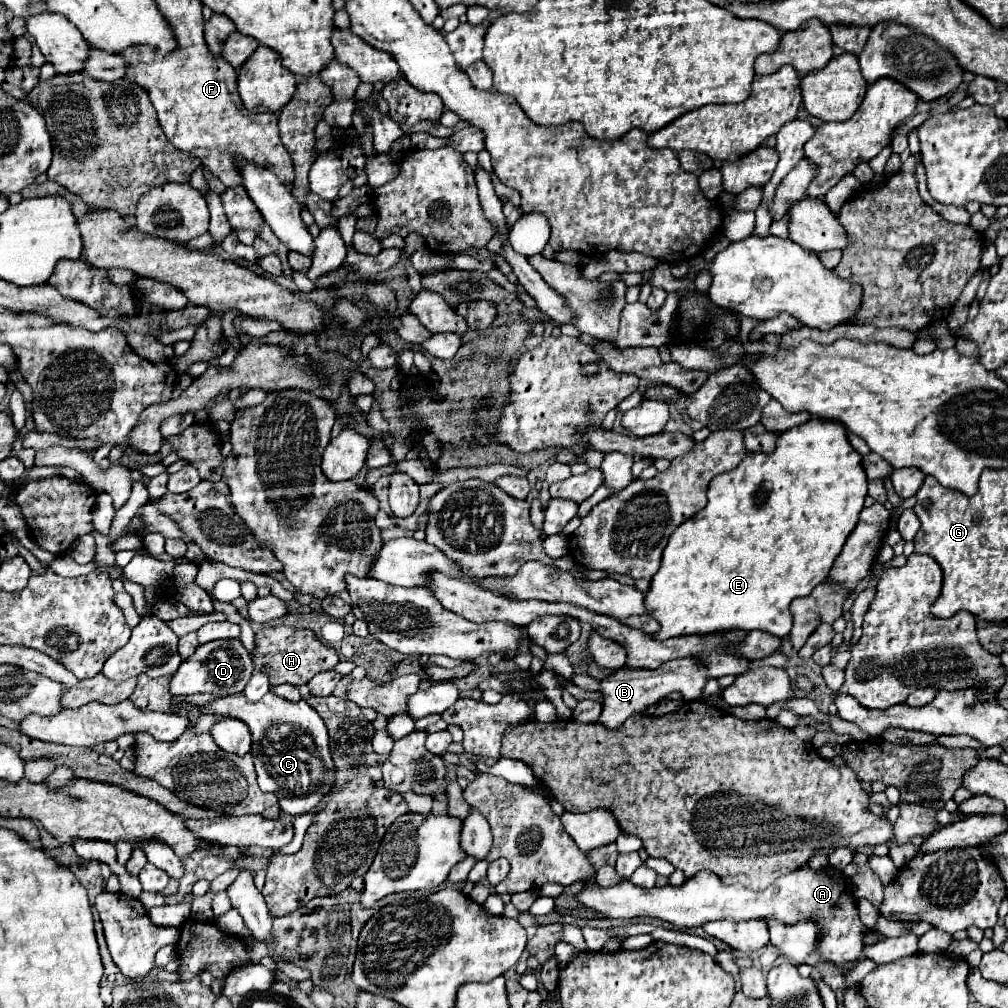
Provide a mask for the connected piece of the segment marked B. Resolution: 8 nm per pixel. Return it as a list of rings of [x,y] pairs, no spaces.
[[[677,658],[655,670],[621,668],[599,682],[599,692],[603,694],[603,712],[599,722],[605,724],[607,728],[619,728],[631,714],[643,712],[647,706],[657,704],[661,698],[675,690],[681,692],[685,700],[697,700],[701,696],[703,686],[709,680],[707,670],[709,670],[707,664],[703,664],[697,658]]]

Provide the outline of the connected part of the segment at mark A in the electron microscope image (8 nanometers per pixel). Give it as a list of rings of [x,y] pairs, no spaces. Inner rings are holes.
[[[809,866],[797,868],[795,872],[781,876],[761,892],[747,890],[739,884],[727,886],[713,872],[697,872],[697,876],[687,878],[683,886],[667,884],[643,890],[631,884],[629,880],[623,880],[609,888],[587,886],[577,894],[577,898],[587,908],[593,908],[607,918],[631,920],[637,916],[651,916],[683,928],[701,928],[711,920],[723,920],[723,918],[737,922],[773,918],[785,924],[797,924],[811,918],[817,926],[815,954],[833,964],[857,962],[865,946],[863,936],[867,926],[859,918],[851,878],[847,878],[845,874],[837,874],[831,868],[825,870],[813,870]]]

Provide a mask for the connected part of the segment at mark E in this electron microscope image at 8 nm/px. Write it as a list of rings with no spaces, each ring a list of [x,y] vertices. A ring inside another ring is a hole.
[[[811,418],[809,422],[783,432],[777,440],[773,454],[747,454],[735,470],[719,474],[719,476],[715,476],[715,480],[711,480],[709,490],[707,490],[707,498],[709,498],[707,506],[703,510],[699,510],[691,520],[683,522],[671,534],[671,540],[663,550],[661,568],[651,578],[651,586],[645,592],[645,608],[659,622],[659,630],[655,634],[651,634],[651,638],[665,640],[665,638],[683,636],[683,634],[711,634],[711,632],[721,632],[721,630],[725,630],[725,632],[727,630],[763,630],[773,636],[779,636],[779,638],[787,636],[791,632],[791,624],[793,624],[793,618],[789,614],[791,600],[797,596],[809,596],[817,584],[827,580],[837,554],[841,552],[851,530],[857,526],[857,520],[859,520],[857,516],[863,508],[865,496],[867,496],[867,476],[861,466],[861,454],[857,454],[851,448],[851,444],[845,436],[845,430],[841,428],[841,424],[837,424],[833,420]]]

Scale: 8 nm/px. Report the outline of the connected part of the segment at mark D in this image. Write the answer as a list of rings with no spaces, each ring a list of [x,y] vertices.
[[[239,638],[207,642],[207,644],[199,646],[193,656],[183,660],[179,670],[173,674],[171,694],[173,696],[191,696],[191,694],[199,694],[199,692],[209,692],[209,694],[219,694],[219,696],[239,694],[245,690],[253,670],[255,668],[251,664],[251,656]]]

